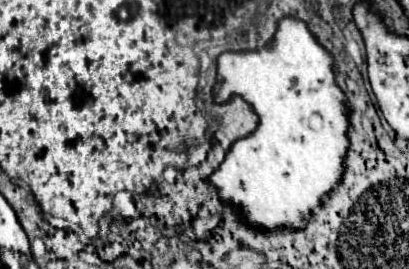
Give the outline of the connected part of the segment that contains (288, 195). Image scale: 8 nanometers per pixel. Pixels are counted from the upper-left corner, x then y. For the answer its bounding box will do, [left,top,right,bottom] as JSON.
[208,18,348,228]

